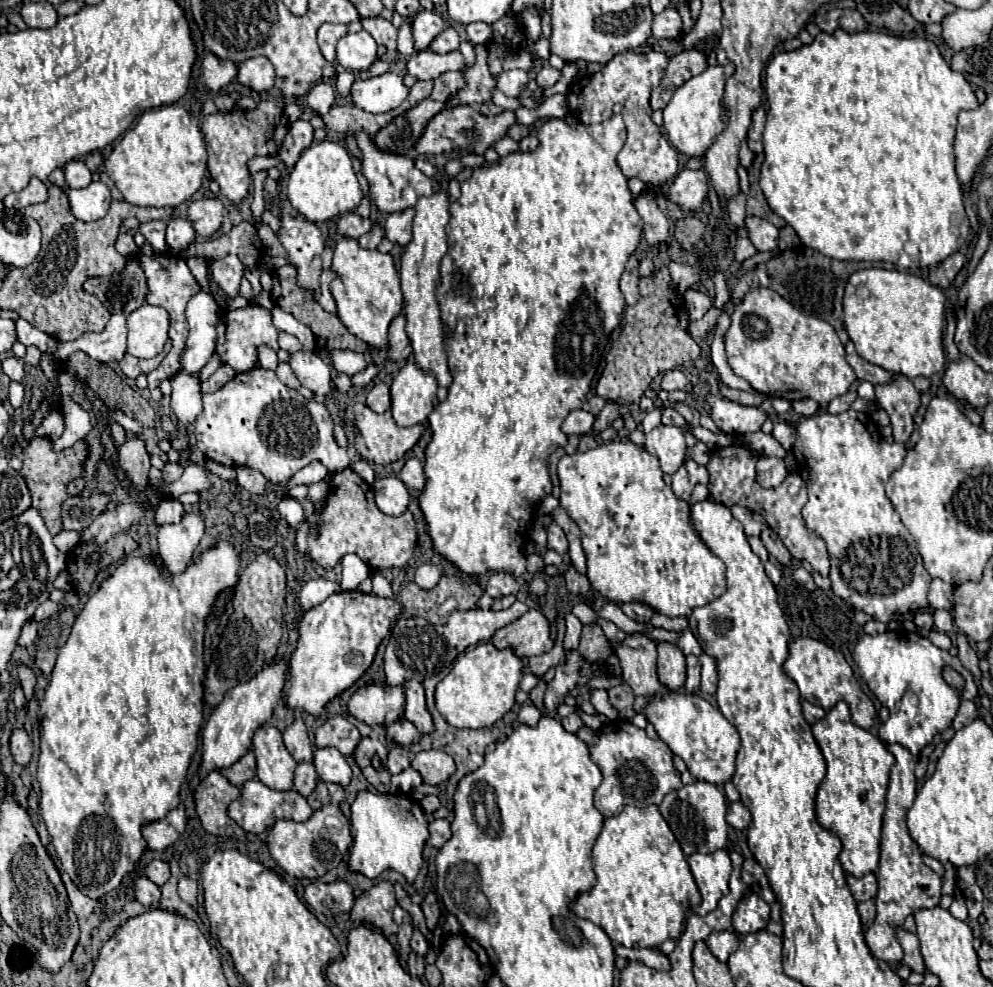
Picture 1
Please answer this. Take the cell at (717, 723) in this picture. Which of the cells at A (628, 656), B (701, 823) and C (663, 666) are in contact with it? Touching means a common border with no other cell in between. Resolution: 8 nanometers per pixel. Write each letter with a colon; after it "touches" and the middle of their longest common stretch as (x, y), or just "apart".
A: touches (656, 693)
B: touches (709, 782)
C: touches (668, 688)

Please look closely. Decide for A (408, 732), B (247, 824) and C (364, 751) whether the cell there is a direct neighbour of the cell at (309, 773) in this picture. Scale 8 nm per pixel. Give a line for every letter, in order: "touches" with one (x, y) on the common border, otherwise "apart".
A: apart
B: touches (299, 793)
C: apart

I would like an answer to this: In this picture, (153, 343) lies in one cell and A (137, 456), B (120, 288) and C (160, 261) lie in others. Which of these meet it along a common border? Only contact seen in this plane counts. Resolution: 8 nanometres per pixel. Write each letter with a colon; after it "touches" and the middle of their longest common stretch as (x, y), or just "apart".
A: apart
B: touches (135, 309)
C: touches (168, 315)

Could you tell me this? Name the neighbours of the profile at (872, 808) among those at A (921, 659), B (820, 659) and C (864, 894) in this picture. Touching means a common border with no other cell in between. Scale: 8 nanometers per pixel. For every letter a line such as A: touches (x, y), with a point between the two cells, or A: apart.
A: touches (881, 742)
B: touches (850, 715)
C: touches (860, 876)

